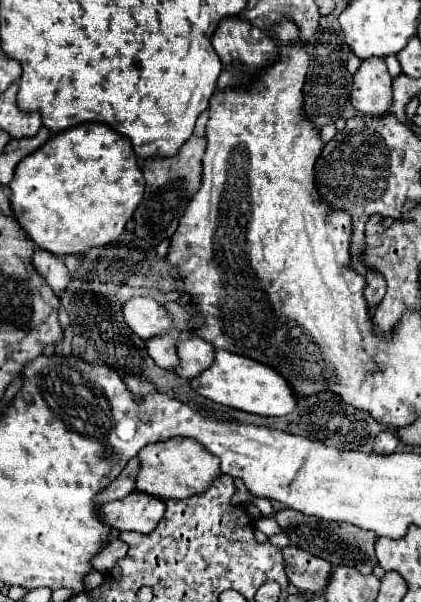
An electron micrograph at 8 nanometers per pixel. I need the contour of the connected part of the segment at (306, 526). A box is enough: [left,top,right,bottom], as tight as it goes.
[272,508,376,574]

